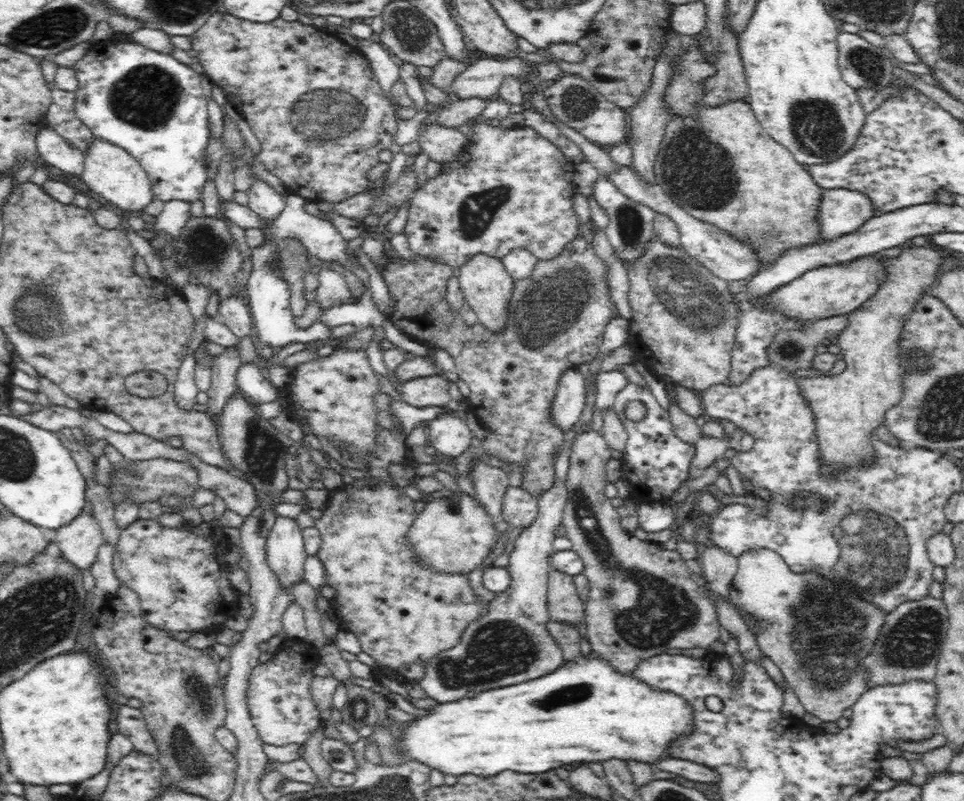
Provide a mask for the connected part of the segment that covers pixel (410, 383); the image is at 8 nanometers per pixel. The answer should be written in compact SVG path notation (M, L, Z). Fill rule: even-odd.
M441 375L403 381L397 387L402 401L416 408L444 406L452 400L448 380Z

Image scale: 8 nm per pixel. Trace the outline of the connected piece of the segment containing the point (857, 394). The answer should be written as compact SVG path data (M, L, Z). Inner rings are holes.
M929 244L906 248L896 258L882 257L880 261L885 266L883 283L855 311L845 314L848 324L833 341L840 348L839 357L844 360L846 368L836 375L825 372L825 376L820 377L795 378L815 420L819 455L825 466L821 470L825 474L860 466L862 462L876 458L870 444L870 432L884 422L888 408L896 406L904 394L902 374L906 362L902 360L898 345L904 322L914 304L936 282L944 256L940 247Z

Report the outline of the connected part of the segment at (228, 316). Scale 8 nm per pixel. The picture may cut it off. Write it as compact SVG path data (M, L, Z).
M228 296L220 301L219 319L240 338L250 336L254 328L252 315L248 303L244 303L239 296Z

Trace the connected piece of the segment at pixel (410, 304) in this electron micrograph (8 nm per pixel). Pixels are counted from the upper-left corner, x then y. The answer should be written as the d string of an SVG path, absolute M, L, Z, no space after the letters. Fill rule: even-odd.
M576 235L575 239L571 241L572 244L568 244L568 248L564 250L564 254L560 254L560 256L556 256L556 258L552 258L552 260L537 260L538 264L536 264L525 279L514 280L512 296L507 312L507 314L510 315L507 316L508 323L506 323L501 333L489 331L484 325L479 324L479 322L472 326L466 325L461 317L461 313L454 311L454 309L450 307L445 292L449 278L452 277L452 267L441 264L436 260L422 259L420 257L416 257L416 262L407 262L401 259L398 264L393 264L393 262L386 261L382 266L378 267L380 276L382 276L382 280L384 280L392 295L391 309L388 316L390 322L392 322L402 334L412 337L429 348L442 348L442 350L446 350L446 352L454 358L454 366L456 372L459 374L459 378L464 380L470 389L468 404L470 406L476 406L476 410L478 410L476 416L478 416L478 420L482 422L484 429L488 431L488 437L483 441L482 449L480 449L479 452L482 455L491 454L492 456L497 456L504 463L514 462L522 464L524 474L521 487L524 488L525 491L530 492L530 495L534 496L536 500L541 495L541 492L549 489L555 481L554 463L559 454L559 448L563 445L564 430L560 430L553 424L550 412L551 402L556 397L560 376L562 376L566 370L578 369L580 364L587 364L588 362L592 362L594 358L598 358L600 345L602 340L604 340L605 325L608 324L608 321L612 320L614 316L617 316L615 308L613 308L612 299L609 298L608 282L606 280L606 263L595 254L591 244L588 244L586 238L582 237L582 235ZM554 450L558 451L558 454L555 456L552 454Z

